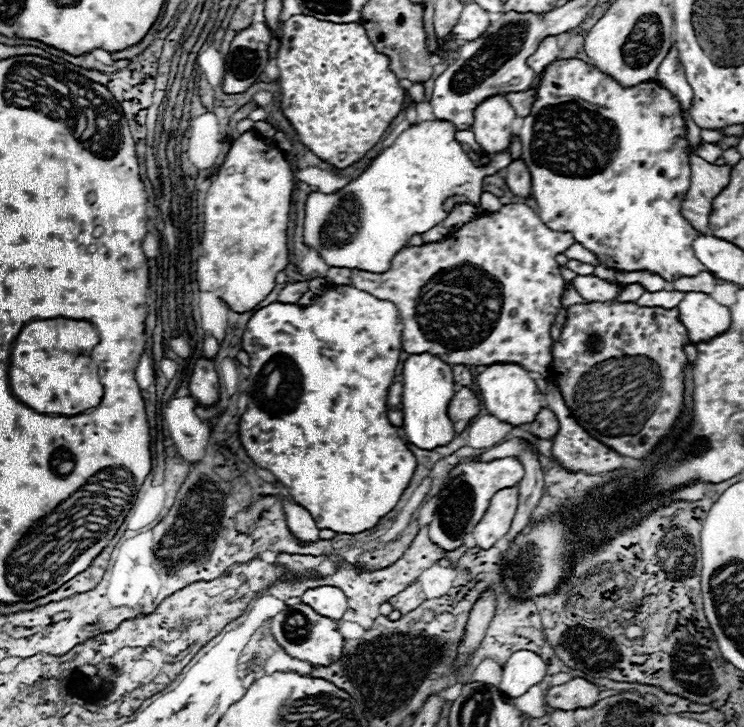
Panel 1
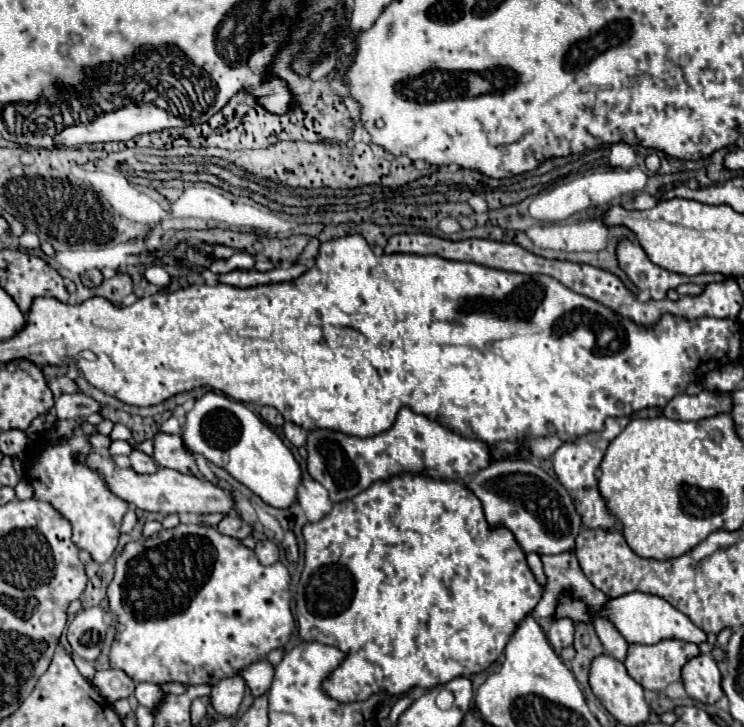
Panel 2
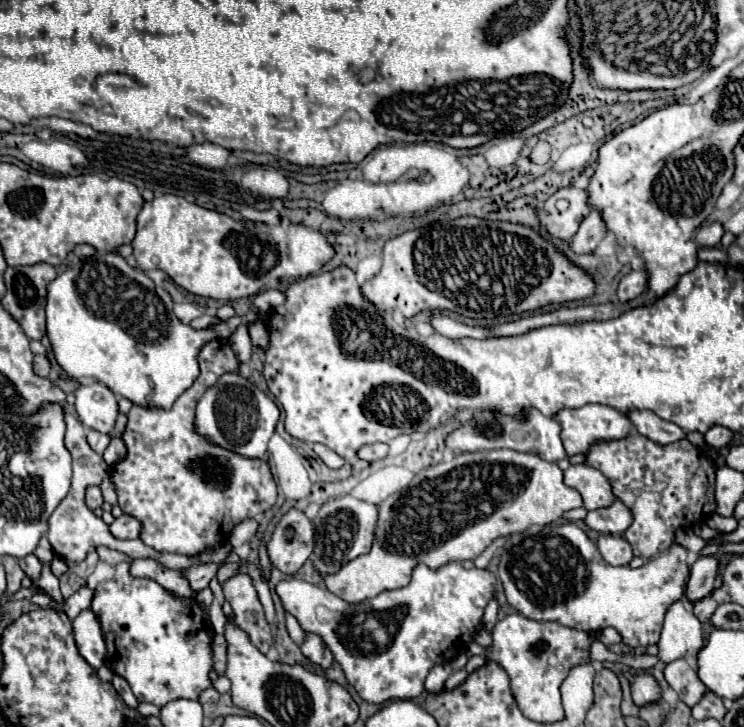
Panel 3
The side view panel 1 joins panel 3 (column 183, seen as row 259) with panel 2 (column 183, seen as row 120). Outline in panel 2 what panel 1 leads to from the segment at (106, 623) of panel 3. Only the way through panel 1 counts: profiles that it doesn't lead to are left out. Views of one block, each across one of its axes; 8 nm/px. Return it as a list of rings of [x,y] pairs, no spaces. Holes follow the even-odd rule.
[[[178,524],[170,530],[160,530],[158,534],[152,534],[150,538],[140,538],[134,542],[128,542],[122,552],[116,556],[116,572],[112,582],[108,584],[108,602],[110,612],[116,616],[116,636],[110,648],[110,668],[126,672],[134,682],[152,682],[152,684],[164,684],[164,682],[180,682],[186,686],[198,686],[198,684],[218,684],[224,678],[236,676],[242,668],[266,660],[268,652],[274,648],[282,648],[292,630],[294,630],[294,618],[290,612],[290,574],[282,562],[274,562],[270,566],[262,566],[254,554],[254,550],[246,548],[240,540],[224,536],[216,532],[212,526],[202,524]]]

